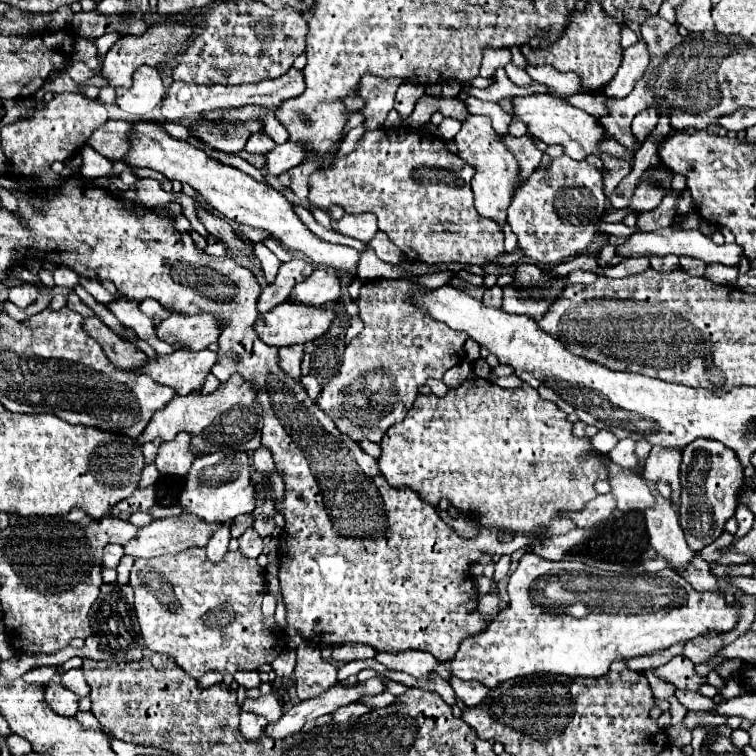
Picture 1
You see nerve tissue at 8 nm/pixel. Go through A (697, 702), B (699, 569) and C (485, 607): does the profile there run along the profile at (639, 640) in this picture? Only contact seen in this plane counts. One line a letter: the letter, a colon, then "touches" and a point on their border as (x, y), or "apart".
A: apart
B: touches (702, 591)
C: touches (495, 617)

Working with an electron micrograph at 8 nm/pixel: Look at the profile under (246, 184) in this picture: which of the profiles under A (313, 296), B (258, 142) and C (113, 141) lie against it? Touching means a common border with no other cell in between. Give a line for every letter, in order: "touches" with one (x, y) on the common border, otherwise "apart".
A: touches (329, 267)
B: apart
C: touches (129, 140)

